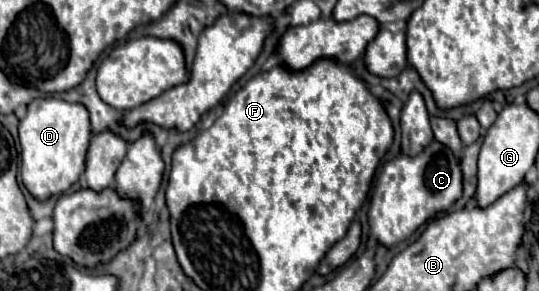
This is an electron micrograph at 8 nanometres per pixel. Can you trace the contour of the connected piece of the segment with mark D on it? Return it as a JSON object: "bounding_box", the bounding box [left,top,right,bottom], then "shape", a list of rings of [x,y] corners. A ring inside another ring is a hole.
{"bounding_box":[20,97,92,199],"shape":[[[40,97],[28,103],[24,119],[20,119],[22,145],[22,183],[36,199],[48,199],[70,189],[84,171],[84,159],[92,137],[88,111],[82,103],[68,103],[54,97]]]}

